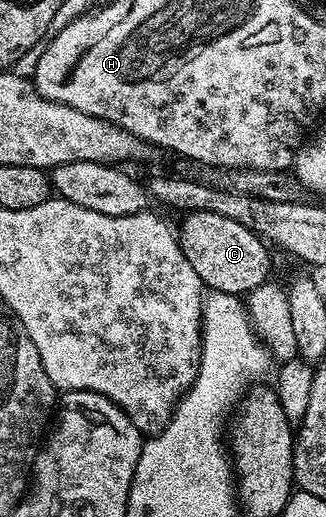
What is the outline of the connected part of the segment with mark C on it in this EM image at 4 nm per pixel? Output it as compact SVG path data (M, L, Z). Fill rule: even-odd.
M195 210L186 213L184 217L181 230L179 226L179 241L183 256L187 256L191 268L195 268L202 286L218 294L247 296L252 290L262 289L270 281L270 247L265 239L243 228L239 220L219 216L219 212Z

